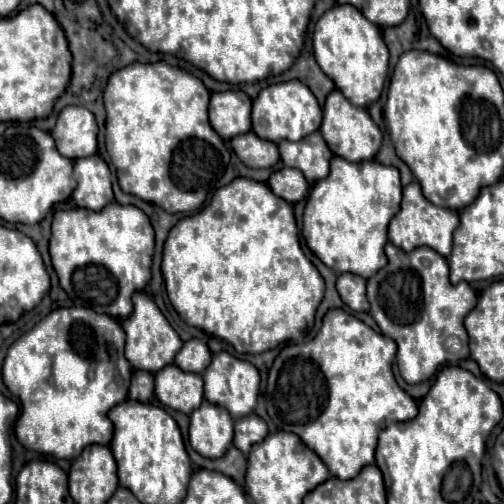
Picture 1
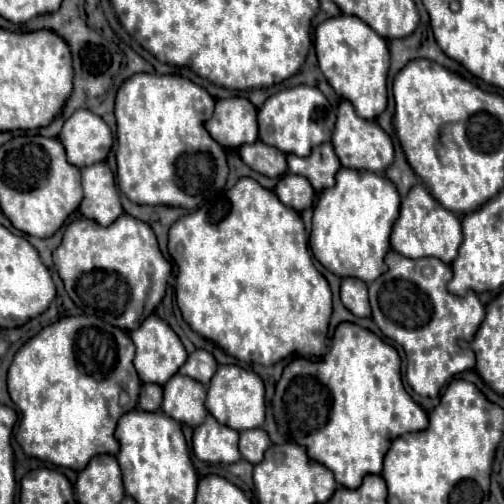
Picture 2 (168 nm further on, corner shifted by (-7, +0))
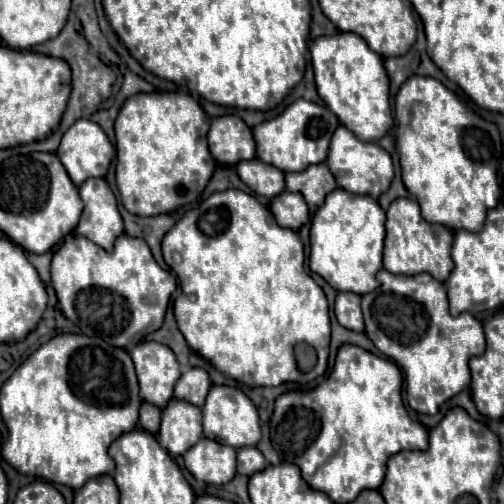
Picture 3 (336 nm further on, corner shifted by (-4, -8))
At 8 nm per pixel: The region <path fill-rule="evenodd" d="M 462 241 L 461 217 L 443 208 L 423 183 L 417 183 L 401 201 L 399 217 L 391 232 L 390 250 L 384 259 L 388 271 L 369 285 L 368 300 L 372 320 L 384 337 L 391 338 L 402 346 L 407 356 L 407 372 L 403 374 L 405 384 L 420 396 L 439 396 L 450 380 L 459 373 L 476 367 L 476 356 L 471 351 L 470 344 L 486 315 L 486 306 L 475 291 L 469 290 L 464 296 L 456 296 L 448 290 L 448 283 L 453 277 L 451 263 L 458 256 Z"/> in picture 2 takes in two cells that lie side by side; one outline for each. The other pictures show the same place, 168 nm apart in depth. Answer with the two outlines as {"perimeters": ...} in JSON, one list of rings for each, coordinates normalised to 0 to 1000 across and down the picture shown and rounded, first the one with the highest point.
{"perimeters":[[[[827,363],[808,383],[794,407],[792,431],[784,438],[774,470],[774,494],[804,508],[829,514],[845,508],[871,512],[883,524],[899,522],[919,478],[917,435],[857,389],[839,363]]],[[[784,496],[764,506],[770,538],[734,562],[730,595],[738,615],[738,635],[754,651],[762,669],[776,671],[798,687],[808,706],[808,738],[802,738],[804,762],[833,786],[859,790],[871,786],[893,754],[925,734],[944,728],[944,706],[933,683],[964,625],[964,607],[948,591],[948,581],[931,575],[921,587],[905,587],[889,575],[899,550],[893,524],[883,524],[861,508],[817,514],[804,512]]]]}

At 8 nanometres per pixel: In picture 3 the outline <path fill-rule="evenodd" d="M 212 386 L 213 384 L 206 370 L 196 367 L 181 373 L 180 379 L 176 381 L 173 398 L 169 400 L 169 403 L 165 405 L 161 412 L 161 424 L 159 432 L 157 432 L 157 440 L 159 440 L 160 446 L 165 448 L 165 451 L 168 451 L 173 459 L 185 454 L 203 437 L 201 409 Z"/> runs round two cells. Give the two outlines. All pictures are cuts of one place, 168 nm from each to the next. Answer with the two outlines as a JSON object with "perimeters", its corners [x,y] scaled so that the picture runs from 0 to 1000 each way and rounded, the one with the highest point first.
{"perimeters":[[[[381,728],[367,740],[359,740],[357,752],[349,756],[343,774],[347,794],[371,796],[401,812],[407,802],[409,786],[423,762],[409,734]]],[[[339,790],[319,817],[319,841],[312,857],[317,885],[347,911],[367,901],[399,867],[399,810]]]]}

